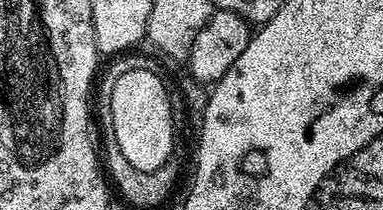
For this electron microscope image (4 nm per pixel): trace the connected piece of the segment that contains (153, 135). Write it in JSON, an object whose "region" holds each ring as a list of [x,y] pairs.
{"region":[[[132,69],[112,85],[112,129],[120,153],[128,157],[128,165],[146,171],[155,171],[171,162],[176,138],[169,104],[171,92],[159,75],[157,70]]]}

